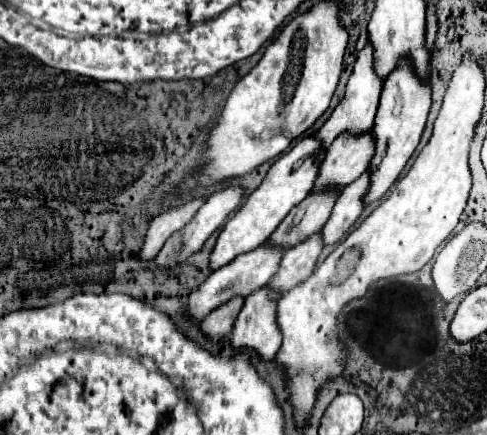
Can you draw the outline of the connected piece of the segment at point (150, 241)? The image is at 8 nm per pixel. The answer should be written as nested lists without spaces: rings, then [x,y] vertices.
[[[195,198],[195,200],[189,200],[181,206],[169,206],[165,208],[149,226],[147,230],[147,236],[143,240],[143,246],[141,250],[137,252],[137,258],[139,260],[153,260],[157,256],[157,252],[163,248],[165,240],[181,230],[191,218],[193,214],[201,208],[201,204],[205,202],[205,198]]]

